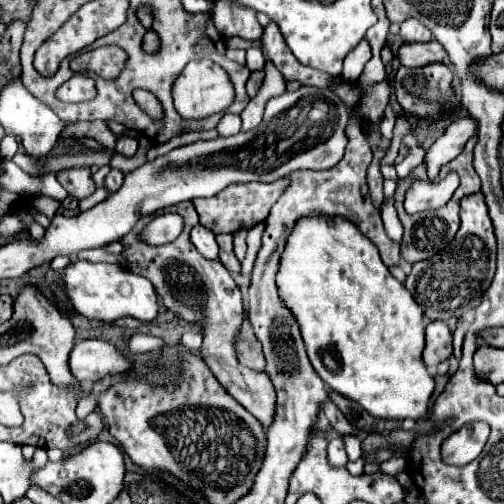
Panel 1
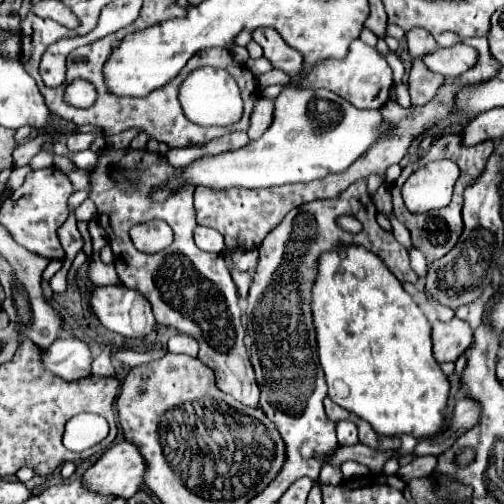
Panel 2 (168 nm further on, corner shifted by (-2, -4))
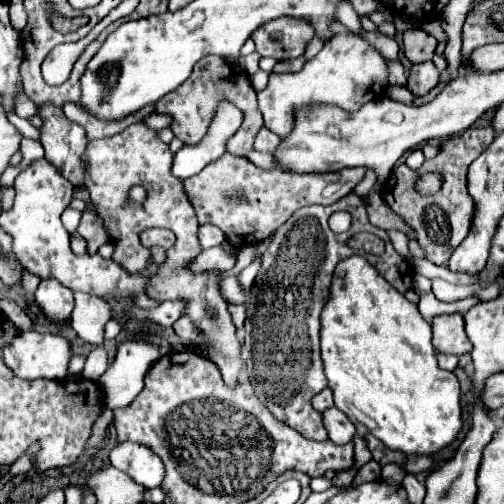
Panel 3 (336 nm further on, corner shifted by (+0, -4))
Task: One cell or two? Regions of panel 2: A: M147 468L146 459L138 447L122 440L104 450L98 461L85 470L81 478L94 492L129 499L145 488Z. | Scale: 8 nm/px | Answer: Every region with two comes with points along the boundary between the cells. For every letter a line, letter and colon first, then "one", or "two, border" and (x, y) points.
A: one

